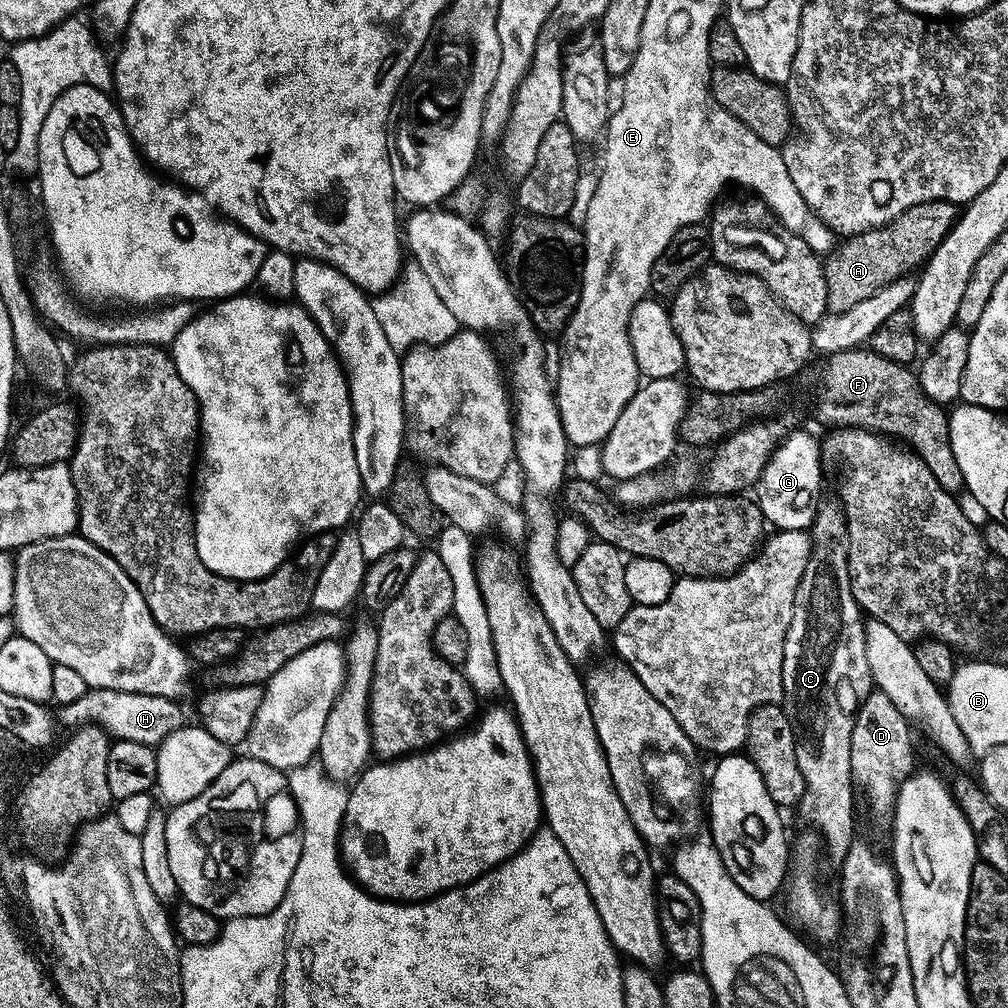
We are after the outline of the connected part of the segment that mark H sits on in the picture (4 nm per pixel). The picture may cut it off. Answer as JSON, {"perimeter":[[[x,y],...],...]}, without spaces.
{"perimeter":[[[91,688],[78,700],[61,705],[57,709],[56,718],[61,725],[63,723],[69,728],[97,724],[113,739],[138,742],[154,748],[174,730],[185,725],[184,714],[178,705],[176,700],[160,695]]]}

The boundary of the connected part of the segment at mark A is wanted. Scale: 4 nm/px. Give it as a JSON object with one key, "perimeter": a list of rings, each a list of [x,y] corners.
{"perimeter":[[[931,200],[902,210],[890,223],[841,239],[823,261],[828,312],[839,313],[870,298],[900,276],[909,275],[928,260],[943,242],[958,217],[957,205]]]}

